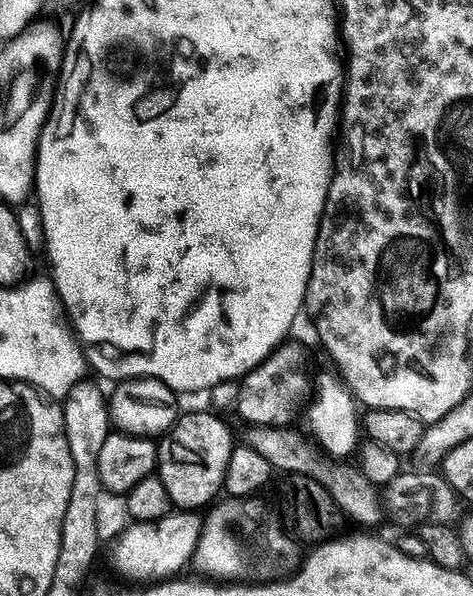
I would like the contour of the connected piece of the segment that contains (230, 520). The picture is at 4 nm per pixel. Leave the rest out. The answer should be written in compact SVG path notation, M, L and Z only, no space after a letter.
M226 497L224 501L208 511L209 518L207 514L191 559L192 565L207 573L204 575L219 580L269 580L280 575L277 573L289 554L287 530L285 535L284 528L269 515L263 503L257 502L256 497Z

